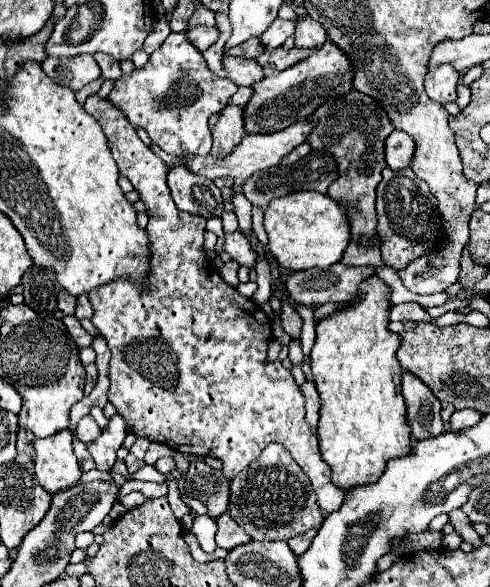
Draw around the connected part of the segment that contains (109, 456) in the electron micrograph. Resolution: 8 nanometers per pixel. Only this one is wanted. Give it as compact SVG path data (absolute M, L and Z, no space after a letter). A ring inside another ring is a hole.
M113 415L109 425L101 431L101 435L87 443L87 449L93 457L93 461L97 463L97 469L99 471L109 471L117 459L117 449L123 445L123 439L127 435L127 429L125 429L125 421L123 417L119 415Z

